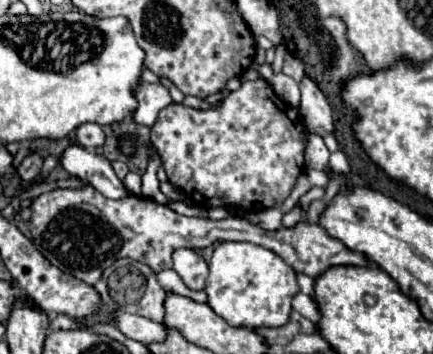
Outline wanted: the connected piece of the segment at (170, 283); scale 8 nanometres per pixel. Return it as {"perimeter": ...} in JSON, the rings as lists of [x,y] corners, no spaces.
{"perimeter":[[[161,270],[161,272],[157,272],[157,282],[159,282],[163,288],[173,290],[173,292],[177,292],[177,294],[181,294],[181,296],[189,296],[189,298],[193,298],[193,300],[197,300],[197,302],[207,302],[207,296],[205,296],[203,290],[201,290],[201,292],[189,290],[189,288],[183,284],[183,280],[177,276],[177,272],[173,272],[173,270]]]}

